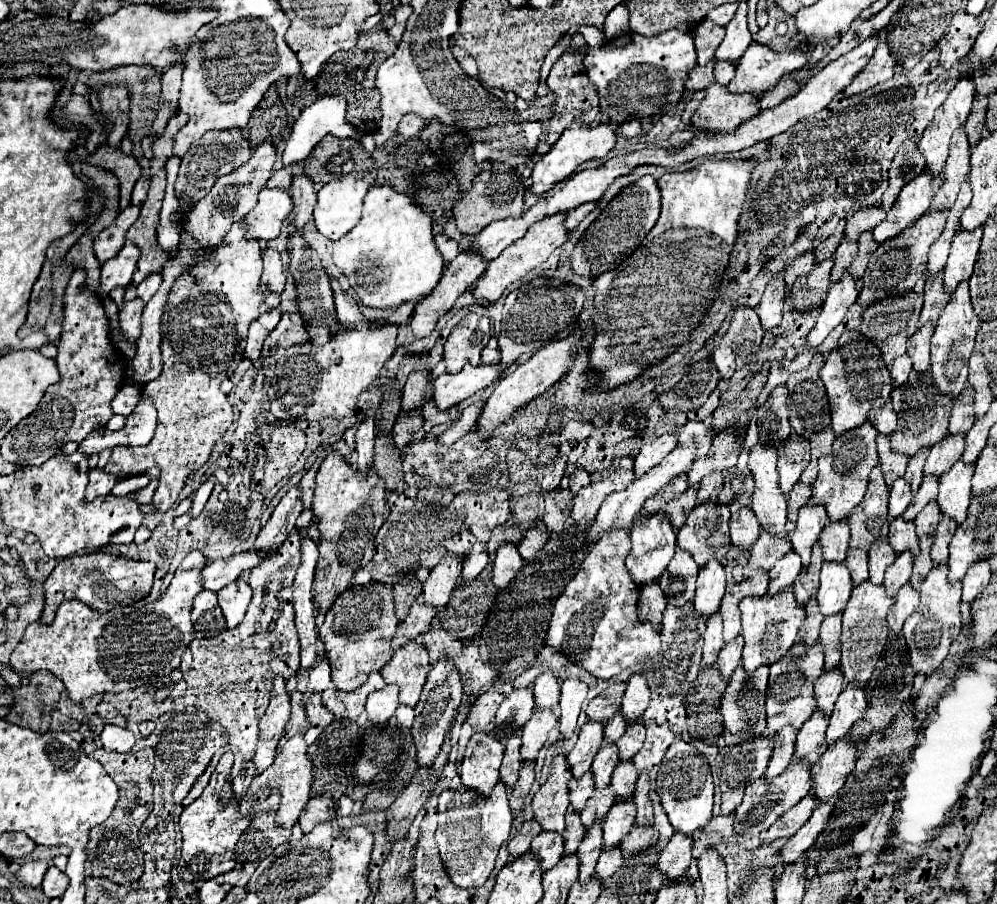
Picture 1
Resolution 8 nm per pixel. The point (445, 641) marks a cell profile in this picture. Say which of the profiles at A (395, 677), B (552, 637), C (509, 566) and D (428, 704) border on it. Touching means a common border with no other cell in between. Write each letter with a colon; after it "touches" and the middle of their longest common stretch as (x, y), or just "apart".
A: touches (427, 651)
B: apart
C: apart
D: touches (441, 657)

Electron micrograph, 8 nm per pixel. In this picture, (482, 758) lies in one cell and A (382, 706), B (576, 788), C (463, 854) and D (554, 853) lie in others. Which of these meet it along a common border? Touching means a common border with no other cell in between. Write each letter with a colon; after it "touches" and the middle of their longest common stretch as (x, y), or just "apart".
A: apart
B: apart
C: touches (477, 792)
D: apart

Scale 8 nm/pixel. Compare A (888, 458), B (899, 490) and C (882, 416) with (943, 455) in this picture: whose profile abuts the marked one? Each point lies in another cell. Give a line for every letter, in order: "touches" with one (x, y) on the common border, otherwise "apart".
A: apart
B: apart
C: apart

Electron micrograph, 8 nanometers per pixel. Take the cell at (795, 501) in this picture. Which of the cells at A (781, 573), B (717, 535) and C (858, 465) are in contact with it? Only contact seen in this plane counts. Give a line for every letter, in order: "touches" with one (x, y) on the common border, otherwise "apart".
A: apart
B: apart
C: touches (811, 494)

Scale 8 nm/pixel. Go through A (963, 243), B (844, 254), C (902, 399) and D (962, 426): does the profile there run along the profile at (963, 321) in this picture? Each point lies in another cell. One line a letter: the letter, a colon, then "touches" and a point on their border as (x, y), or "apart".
A: touches (957, 286)
B: apart
C: touches (938, 388)
D: touches (960, 392)

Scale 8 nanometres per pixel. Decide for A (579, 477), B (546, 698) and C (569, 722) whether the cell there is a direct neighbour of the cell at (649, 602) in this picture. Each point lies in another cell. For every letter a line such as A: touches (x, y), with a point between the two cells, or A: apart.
A: apart
B: apart
C: apart

